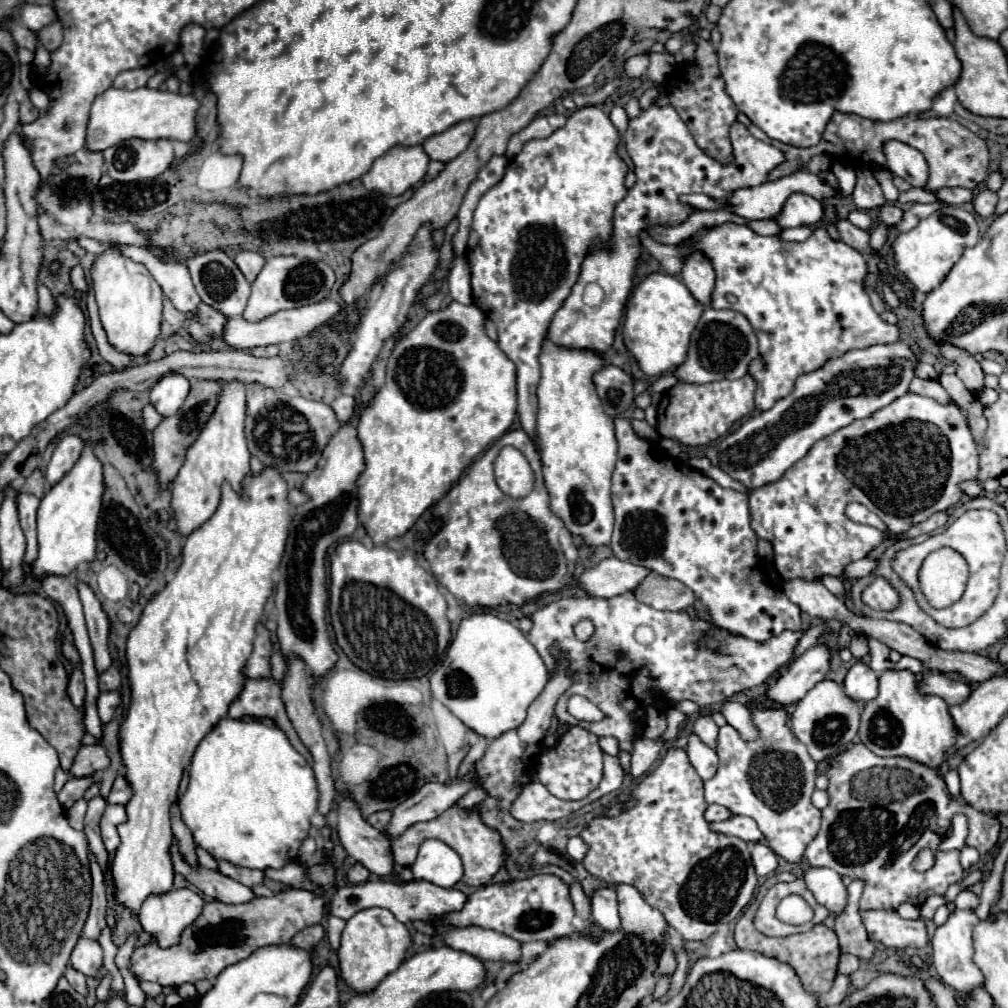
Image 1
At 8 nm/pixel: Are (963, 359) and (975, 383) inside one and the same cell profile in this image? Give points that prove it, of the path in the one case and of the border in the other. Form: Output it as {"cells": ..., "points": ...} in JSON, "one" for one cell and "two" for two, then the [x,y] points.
{"cells":"one","points":[[968,371]]}

